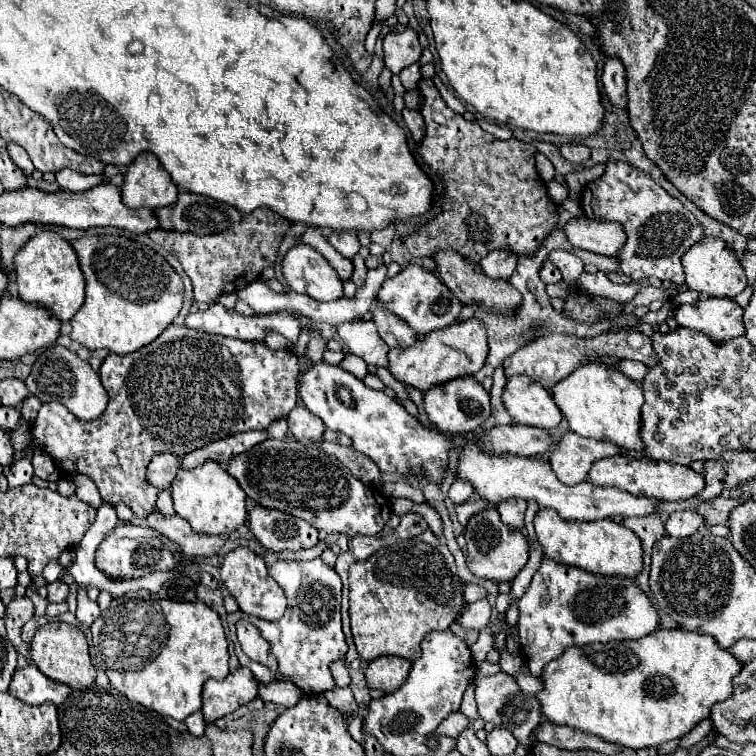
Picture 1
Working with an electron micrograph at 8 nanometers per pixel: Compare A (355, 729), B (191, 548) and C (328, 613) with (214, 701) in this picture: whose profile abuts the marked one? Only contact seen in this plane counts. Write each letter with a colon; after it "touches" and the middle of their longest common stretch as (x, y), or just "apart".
A: apart
B: apart
C: touches (251, 673)

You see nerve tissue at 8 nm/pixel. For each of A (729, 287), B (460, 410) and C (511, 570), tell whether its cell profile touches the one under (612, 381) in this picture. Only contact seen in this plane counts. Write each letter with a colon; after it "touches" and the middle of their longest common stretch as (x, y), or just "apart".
A: apart
B: apart
C: apart

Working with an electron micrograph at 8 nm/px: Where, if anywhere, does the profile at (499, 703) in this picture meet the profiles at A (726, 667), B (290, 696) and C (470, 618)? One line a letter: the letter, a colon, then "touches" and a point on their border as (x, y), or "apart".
A: touches (539, 706)
B: apart
C: apart

